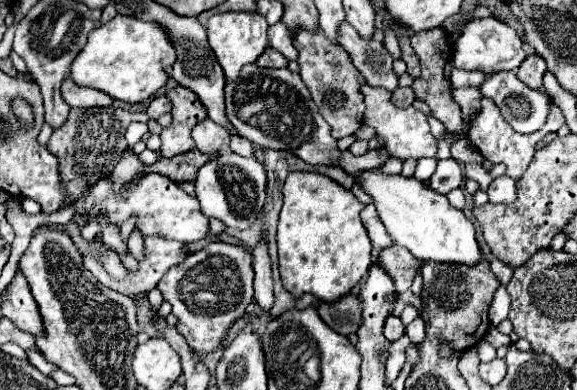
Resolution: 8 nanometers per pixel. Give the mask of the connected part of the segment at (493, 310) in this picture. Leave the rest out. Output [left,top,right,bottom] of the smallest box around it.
[488,286,510,326]

